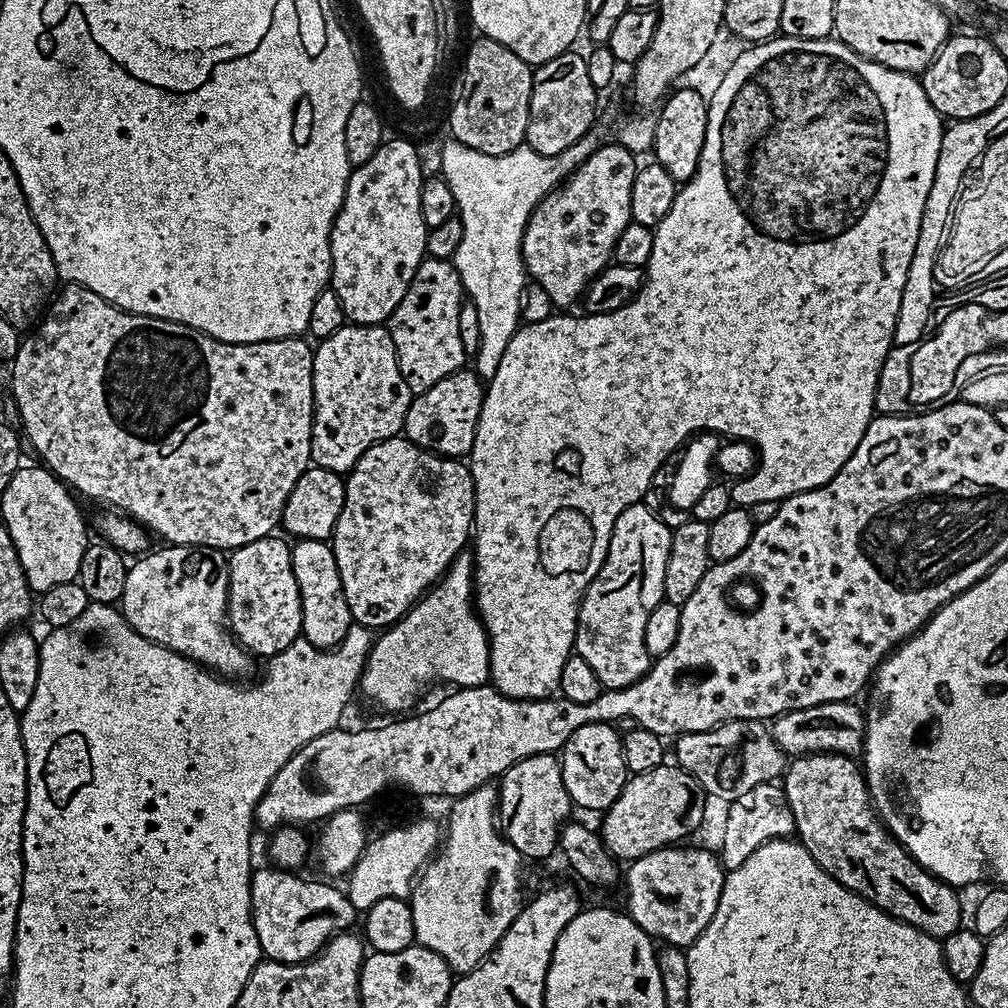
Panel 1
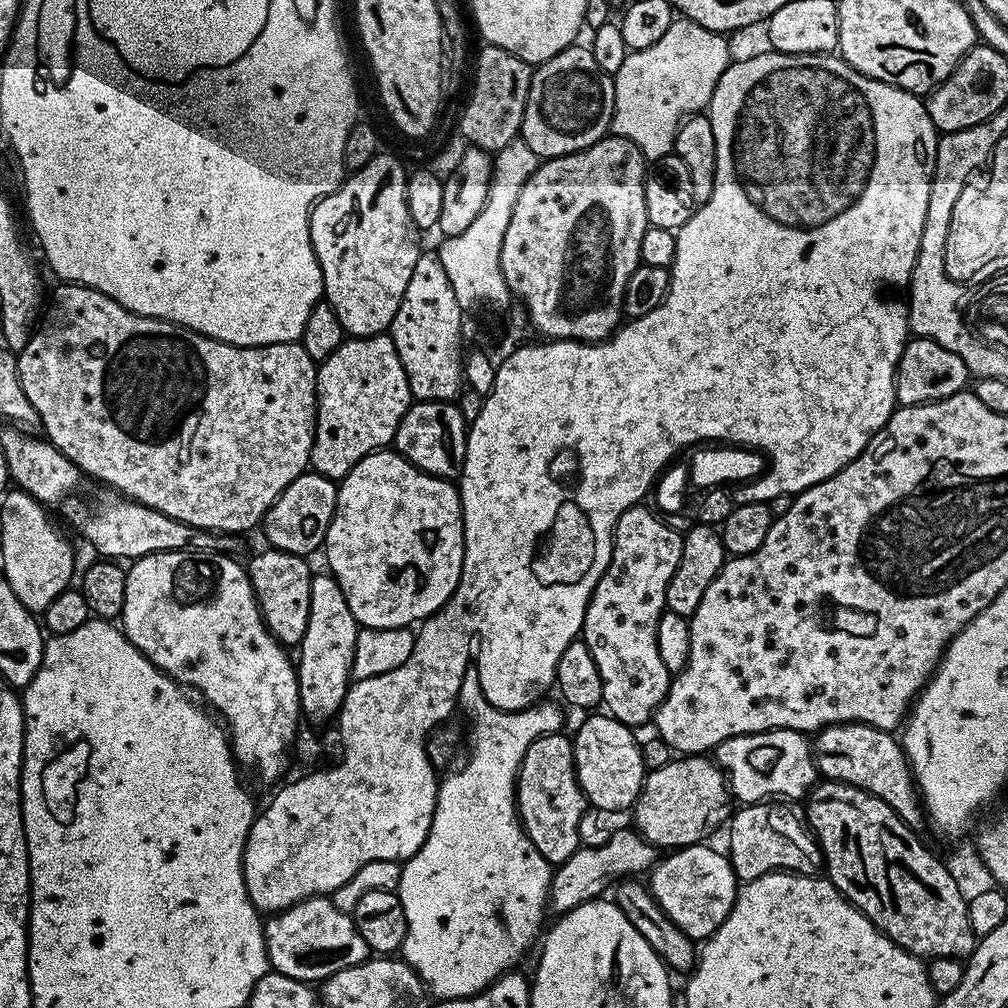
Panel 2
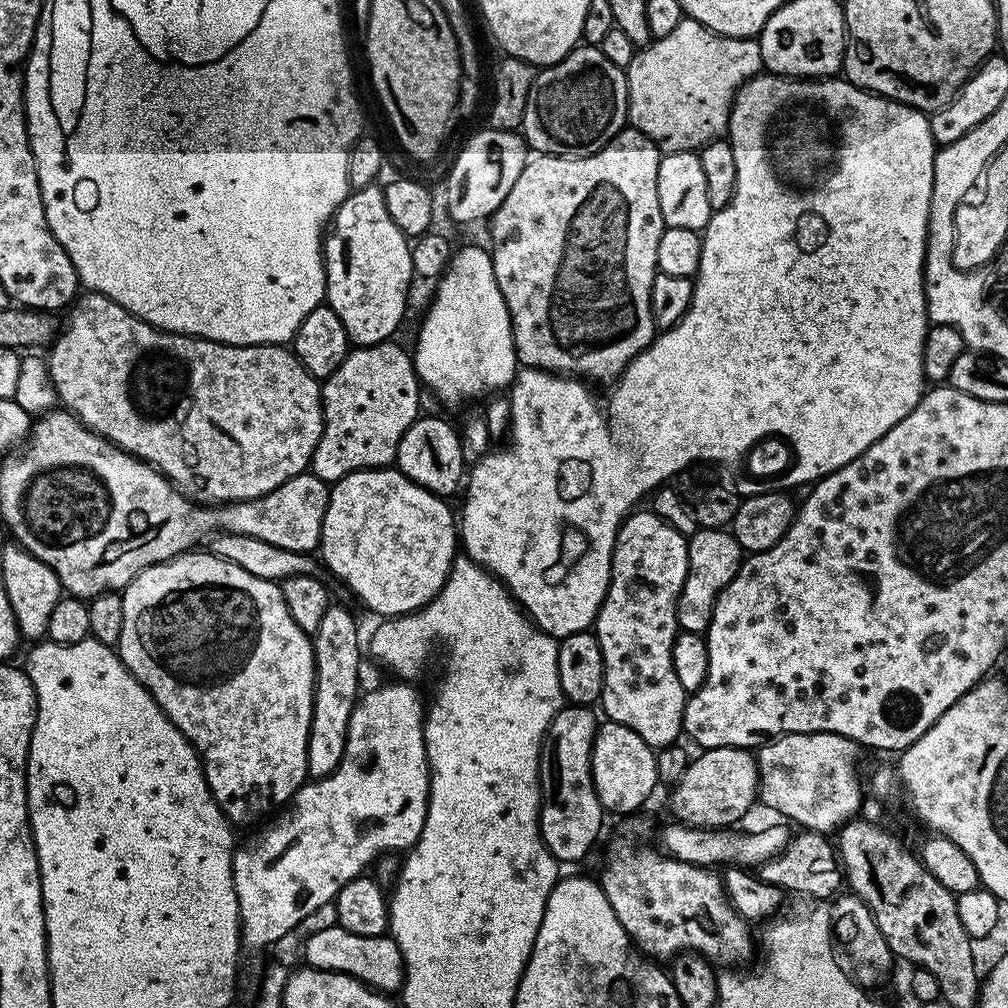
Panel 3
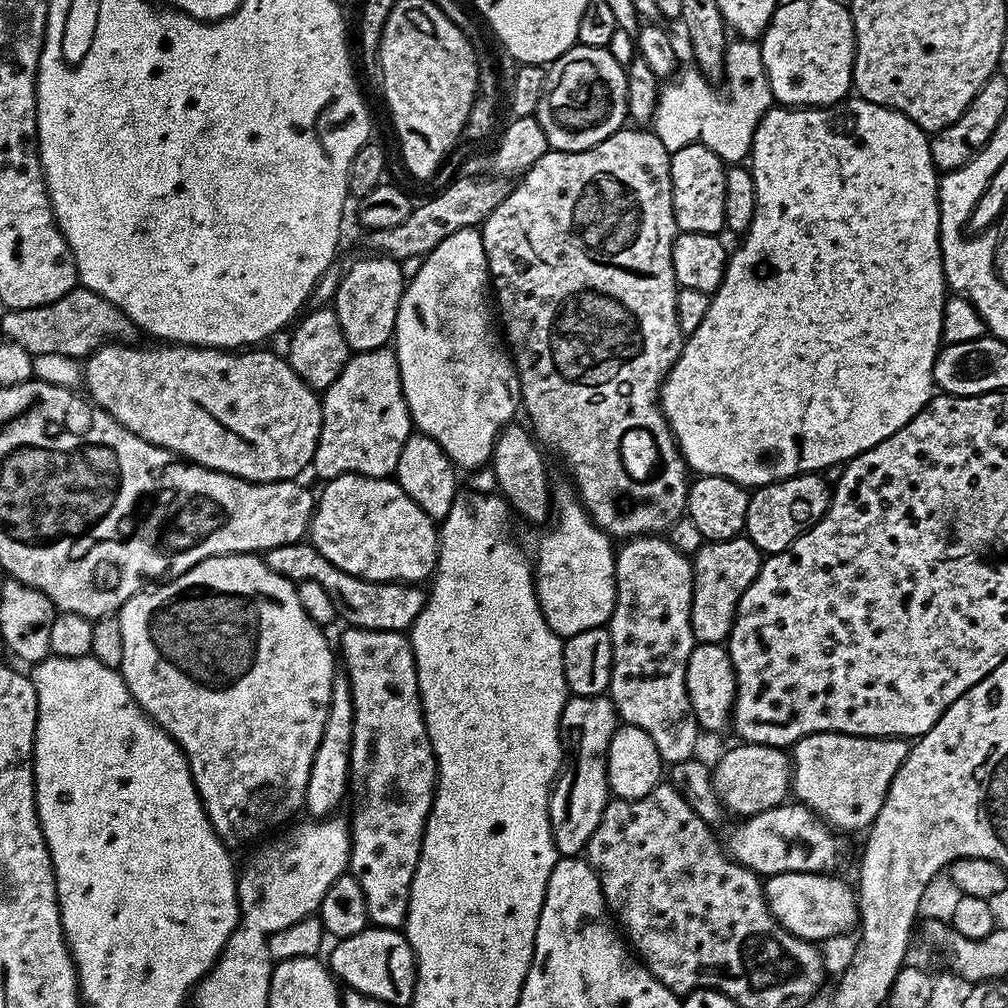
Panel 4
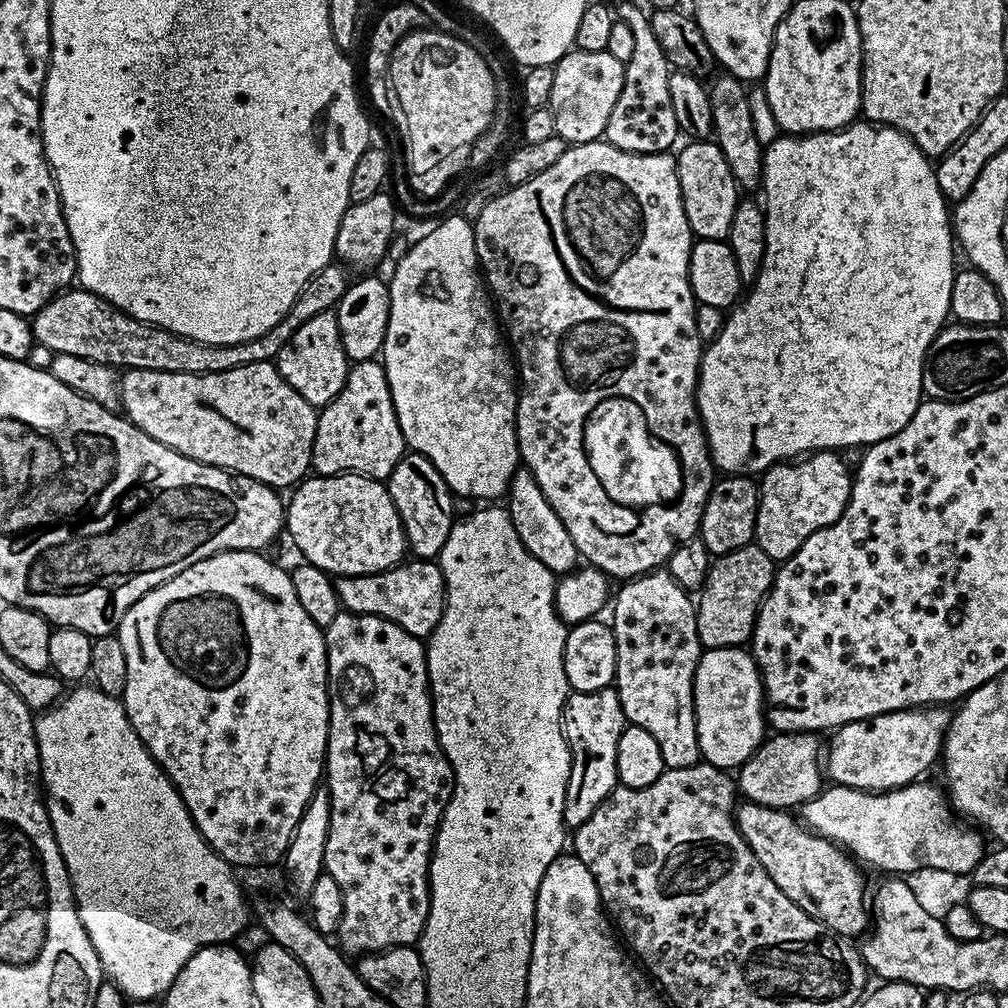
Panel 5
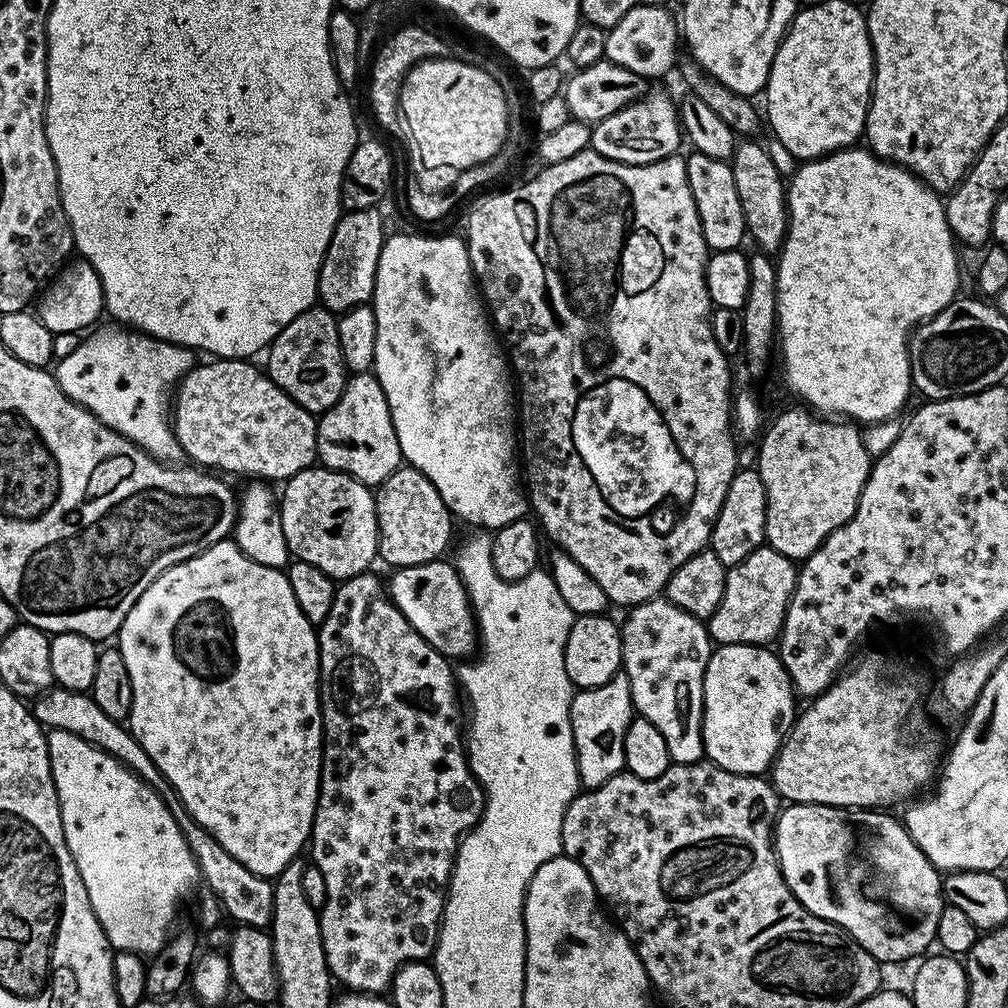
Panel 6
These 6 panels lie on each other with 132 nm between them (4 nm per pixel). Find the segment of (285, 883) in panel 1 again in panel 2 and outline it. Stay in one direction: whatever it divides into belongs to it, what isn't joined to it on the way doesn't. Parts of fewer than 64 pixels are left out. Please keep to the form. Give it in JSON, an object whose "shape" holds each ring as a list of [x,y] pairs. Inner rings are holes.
{"shape":[[[311,896],[309,900],[299,900],[296,904],[291,904],[289,908],[269,915],[264,924],[264,941],[268,951],[269,965],[284,976],[305,982],[323,982],[338,970],[358,966],[370,956],[366,938],[362,938],[362,934],[358,934],[351,915],[333,903],[328,896]]]}

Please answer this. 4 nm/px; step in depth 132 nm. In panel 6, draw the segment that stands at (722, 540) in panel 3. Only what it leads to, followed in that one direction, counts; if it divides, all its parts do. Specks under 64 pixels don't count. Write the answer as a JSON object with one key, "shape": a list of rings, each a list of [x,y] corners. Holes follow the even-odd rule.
{"shape":[[[762,546],[758,550],[754,550],[754,554],[742,558],[742,562],[731,565],[727,569],[728,577],[726,578],[726,586],[722,594],[722,602],[718,602],[718,610],[714,610],[714,614],[708,617],[706,621],[708,635],[712,637],[717,645],[771,645],[779,637],[782,626],[784,625],[788,603],[794,594],[797,571],[797,565],[790,558],[786,558],[786,554],[778,554],[778,550],[767,546]]]}

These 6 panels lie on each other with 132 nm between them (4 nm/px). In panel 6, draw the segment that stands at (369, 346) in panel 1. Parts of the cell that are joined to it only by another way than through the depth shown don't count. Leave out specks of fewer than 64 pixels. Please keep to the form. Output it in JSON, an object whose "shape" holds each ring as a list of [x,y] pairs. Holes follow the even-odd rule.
{"shape":[[[372,372],[349,375],[334,406],[319,417],[316,425],[316,454],[323,467],[345,472],[369,486],[379,486],[401,467],[402,457],[386,394]]]}

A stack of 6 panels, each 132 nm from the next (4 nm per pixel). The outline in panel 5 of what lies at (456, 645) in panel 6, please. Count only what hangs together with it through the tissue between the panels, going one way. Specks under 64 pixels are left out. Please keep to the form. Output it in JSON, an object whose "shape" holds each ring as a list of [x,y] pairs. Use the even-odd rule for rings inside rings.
{"shape":[[[412,558],[372,576],[342,576],[336,580],[336,593],[347,611],[386,618],[421,638],[429,637],[443,616],[444,591],[443,572],[432,558]]]}

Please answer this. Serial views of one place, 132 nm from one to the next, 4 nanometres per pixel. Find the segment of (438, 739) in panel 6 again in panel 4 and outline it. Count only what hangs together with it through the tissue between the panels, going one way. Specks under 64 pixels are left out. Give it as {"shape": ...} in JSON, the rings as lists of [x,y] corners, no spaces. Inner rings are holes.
{"shape":[[[351,626],[343,629],[340,636],[340,648],[338,644],[338,656],[344,659],[342,664],[343,675],[348,677],[352,705],[354,706],[354,734],[352,735],[352,749],[350,750],[350,788],[356,792],[356,813],[350,816],[350,835],[352,849],[348,855],[347,871],[356,879],[358,886],[362,886],[362,894],[366,894],[366,910],[368,919],[378,928],[403,929],[404,920],[408,916],[408,903],[410,902],[410,886],[414,878],[414,870],[418,866],[420,847],[424,841],[424,827],[428,821],[428,815],[432,809],[432,800],[436,796],[436,755],[432,749],[432,743],[428,737],[428,727],[424,721],[424,709],[420,707],[420,687],[418,686],[418,674],[416,663],[412,653],[412,641],[402,632],[379,632],[378,630],[366,630]]]}

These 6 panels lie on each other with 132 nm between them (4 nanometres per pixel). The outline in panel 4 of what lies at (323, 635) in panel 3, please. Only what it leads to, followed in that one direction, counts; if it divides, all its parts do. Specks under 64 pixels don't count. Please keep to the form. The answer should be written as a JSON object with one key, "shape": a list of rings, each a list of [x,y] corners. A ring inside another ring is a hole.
{"shape":[[[337,674],[332,678],[330,706],[326,714],[326,726],[322,730],[322,740],[318,750],[314,750],[314,762],[310,766],[310,782],[306,782],[303,811],[312,818],[327,818],[337,811],[336,808],[344,795],[350,792],[350,750],[354,734],[354,706],[348,685],[348,677]]]}

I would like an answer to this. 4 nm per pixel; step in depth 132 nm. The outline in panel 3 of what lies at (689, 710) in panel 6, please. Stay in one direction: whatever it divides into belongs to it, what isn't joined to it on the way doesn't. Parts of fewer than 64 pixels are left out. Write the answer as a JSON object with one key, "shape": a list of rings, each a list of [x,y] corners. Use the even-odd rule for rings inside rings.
{"shape":[[[636,510],[625,519],[620,525],[619,532],[616,533],[616,548],[612,552],[612,577],[608,583],[608,593],[604,595],[604,601],[600,607],[600,612],[596,616],[594,625],[594,635],[600,649],[602,650],[602,658],[604,659],[604,689],[600,691],[599,703],[604,704],[604,712],[609,721],[614,724],[621,724],[630,730],[634,730],[634,734],[638,734],[638,738],[642,738],[653,750],[673,747],[677,743],[676,739],[681,739],[684,730],[684,701],[686,693],[682,682],[678,682],[678,674],[674,674],[674,658],[672,657],[672,647],[678,635],[678,625],[676,622],[676,603],[680,597],[682,586],[686,582],[686,574],[688,573],[688,541],[682,534],[678,534],[678,530],[674,530],[662,518],[658,518],[656,513],[651,510],[640,512]]]}

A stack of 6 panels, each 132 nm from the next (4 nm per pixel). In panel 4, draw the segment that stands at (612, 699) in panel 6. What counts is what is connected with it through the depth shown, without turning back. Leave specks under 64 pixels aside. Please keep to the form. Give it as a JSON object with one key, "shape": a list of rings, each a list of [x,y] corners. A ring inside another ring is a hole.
{"shape":[[[569,695],[560,715],[562,736],[566,741],[566,763],[552,786],[548,817],[557,853],[561,857],[580,856],[598,830],[604,808],[608,805],[608,751],[610,738],[616,733],[618,717],[611,695]]]}

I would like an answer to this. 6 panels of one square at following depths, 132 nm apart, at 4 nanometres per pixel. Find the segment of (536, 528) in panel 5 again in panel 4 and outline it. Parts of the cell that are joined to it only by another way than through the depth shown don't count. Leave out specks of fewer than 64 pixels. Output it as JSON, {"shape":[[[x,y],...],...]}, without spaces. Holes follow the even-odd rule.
{"shape":[[[518,422],[508,424],[496,436],[490,469],[492,468],[499,486],[497,489],[509,507],[528,521],[543,525],[549,521],[552,514],[552,490],[550,484],[548,488],[548,474],[542,458],[543,451],[531,431],[525,425],[522,427],[519,424]]]}

